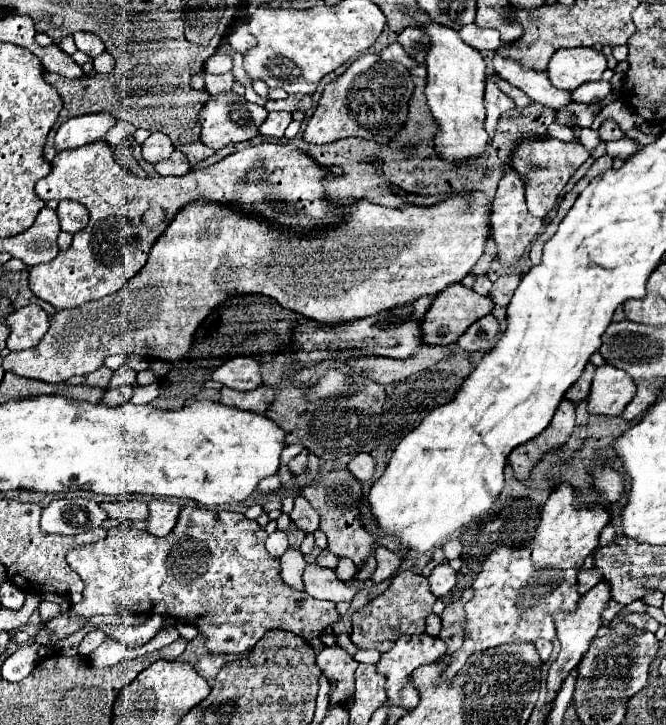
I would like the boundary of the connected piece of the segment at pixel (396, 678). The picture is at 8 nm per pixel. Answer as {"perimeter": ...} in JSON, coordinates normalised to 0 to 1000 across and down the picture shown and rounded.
{"perimeter":[[[632,873],[632,876],[617,876],[617,879],[602,879],[596,881],[593,892],[584,895],[581,901],[572,903],[569,914],[566,914],[566,928],[575,931],[581,939],[581,967],[587,972],[596,972],[596,975],[605,975],[605,978],[620,978],[626,975],[629,970],[629,956],[626,950],[620,950],[620,942],[617,942],[617,928],[632,920],[632,917],[641,917],[641,914],[653,914],[665,901],[671,898],[671,890],[659,881],[659,879],[647,879],[641,873]]]}

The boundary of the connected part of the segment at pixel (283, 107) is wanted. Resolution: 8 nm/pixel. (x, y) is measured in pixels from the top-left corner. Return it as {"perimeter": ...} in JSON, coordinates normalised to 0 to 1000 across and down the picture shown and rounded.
{"perimeter":[[[434,131],[425,139],[404,137],[395,148],[401,153],[461,153],[467,148],[467,131]]]}

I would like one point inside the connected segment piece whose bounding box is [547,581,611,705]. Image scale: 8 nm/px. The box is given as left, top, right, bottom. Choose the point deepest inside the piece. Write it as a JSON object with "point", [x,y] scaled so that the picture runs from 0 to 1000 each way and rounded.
{"point":[862,872]}

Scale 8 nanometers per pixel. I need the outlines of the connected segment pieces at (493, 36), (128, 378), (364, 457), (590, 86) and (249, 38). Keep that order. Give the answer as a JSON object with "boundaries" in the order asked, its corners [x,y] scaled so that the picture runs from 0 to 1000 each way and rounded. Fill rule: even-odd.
{"boundaries":[[[[704,32],[704,34],[692,37],[689,48],[701,62],[707,62],[716,70],[725,70],[725,68],[743,70],[752,62],[746,40],[725,40],[716,32]]],[[[183,505],[171,513],[162,535],[180,534],[185,531],[201,531],[204,528],[206,513],[195,505]]],[[[536,625],[536,628],[530,628],[530,633],[524,636],[521,647],[524,647],[536,661],[551,663],[551,661],[557,661],[560,652],[563,652],[563,639],[560,639],[557,628],[551,628],[551,625]]],[[[884,112],[860,126],[860,139],[866,142],[899,142],[908,137],[908,131],[917,126],[917,117],[911,112]]],[[[371,37],[353,40],[353,46],[347,46],[347,48],[341,51],[341,57],[344,57],[344,62],[347,62],[350,68],[356,68],[356,70],[371,70],[374,65],[383,62],[383,54],[380,54],[380,48],[371,43]]]]}

